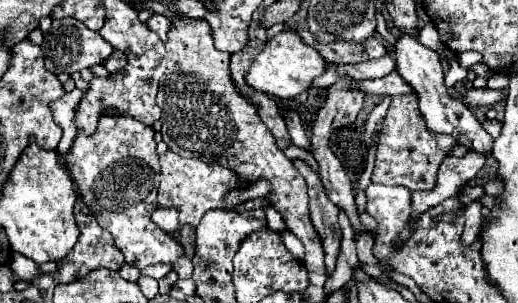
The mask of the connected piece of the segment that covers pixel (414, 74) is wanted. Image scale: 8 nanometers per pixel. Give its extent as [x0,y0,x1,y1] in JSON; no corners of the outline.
[396,34,492,154]

